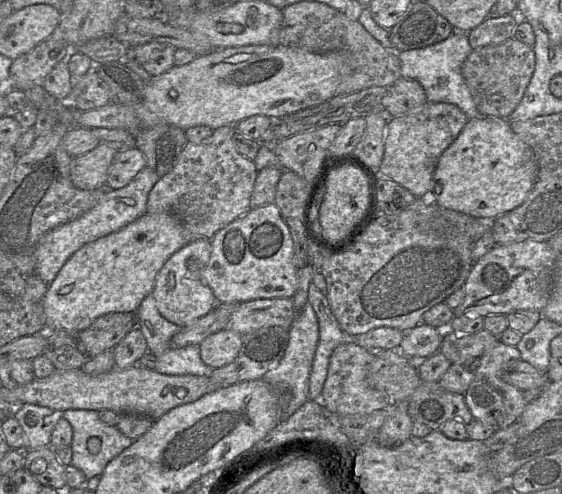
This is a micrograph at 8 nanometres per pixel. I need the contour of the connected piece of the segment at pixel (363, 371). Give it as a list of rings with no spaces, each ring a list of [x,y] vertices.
[[[355,343],[341,344],[333,350],[320,395],[321,403],[328,410],[338,415],[369,414],[391,404],[391,398],[385,391],[377,390],[367,383],[369,364],[376,352]]]

